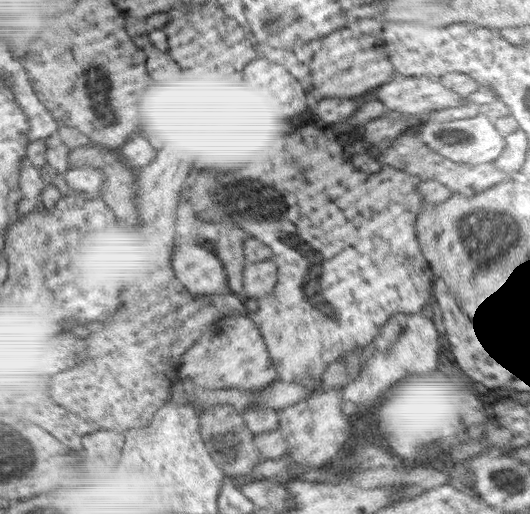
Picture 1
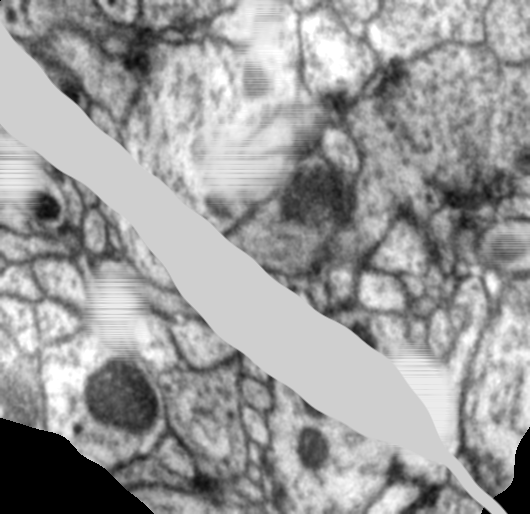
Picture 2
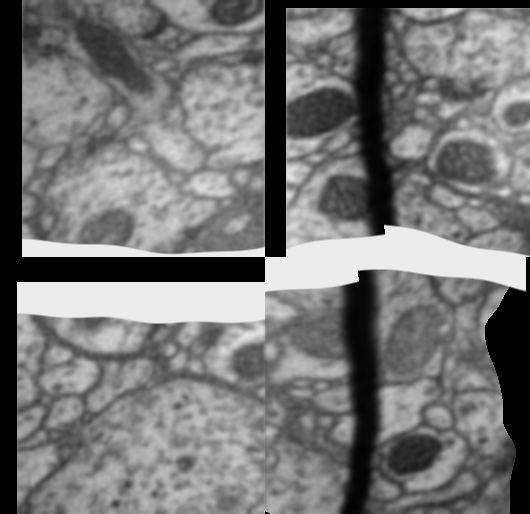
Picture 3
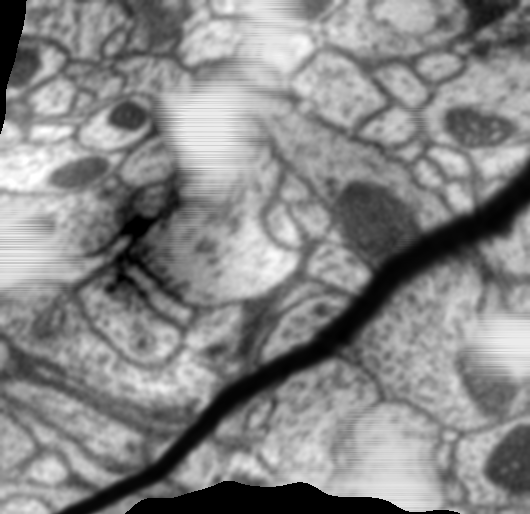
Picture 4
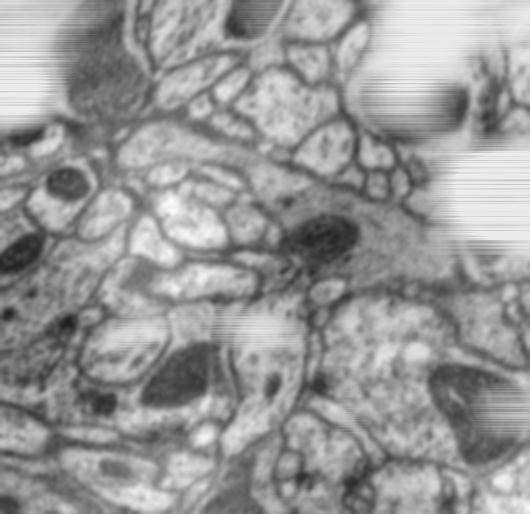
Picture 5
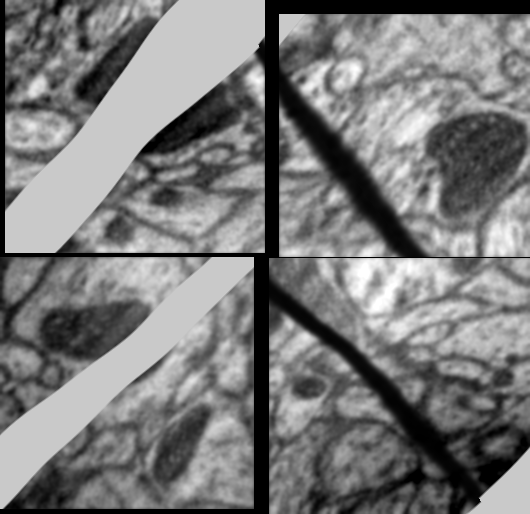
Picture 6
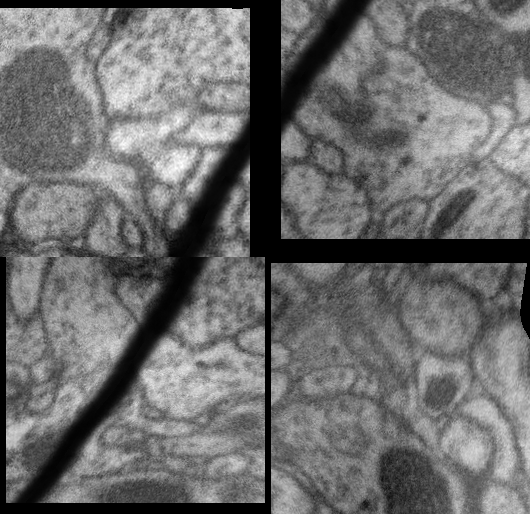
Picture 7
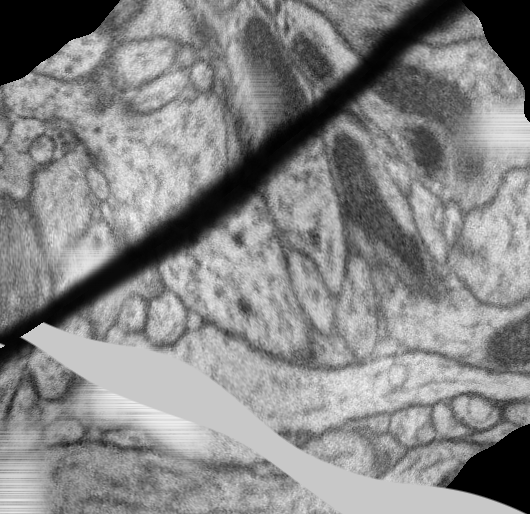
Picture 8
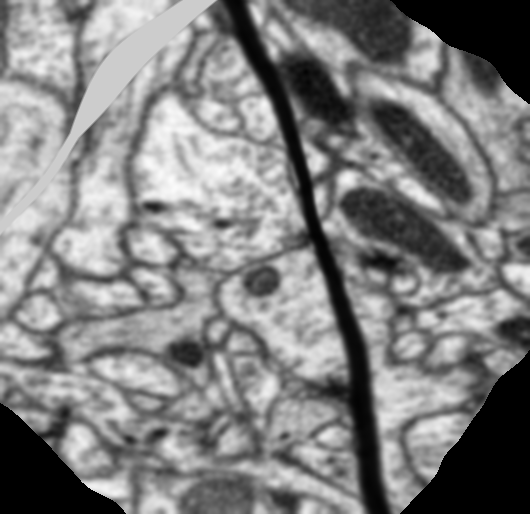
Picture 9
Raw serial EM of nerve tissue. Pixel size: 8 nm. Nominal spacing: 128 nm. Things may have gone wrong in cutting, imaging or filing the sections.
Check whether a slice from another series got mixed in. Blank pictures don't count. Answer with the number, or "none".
3

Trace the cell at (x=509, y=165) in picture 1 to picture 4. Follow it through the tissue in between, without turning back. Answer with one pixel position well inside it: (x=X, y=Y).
(x=51, y=99)

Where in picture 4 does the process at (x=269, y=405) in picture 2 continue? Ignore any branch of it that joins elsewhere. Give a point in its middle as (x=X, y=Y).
(x=409, y=90)

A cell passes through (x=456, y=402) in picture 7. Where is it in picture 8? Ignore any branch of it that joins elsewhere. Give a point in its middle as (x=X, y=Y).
(x=412, y=423)

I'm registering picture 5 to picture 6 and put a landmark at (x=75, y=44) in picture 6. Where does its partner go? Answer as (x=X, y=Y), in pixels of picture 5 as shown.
(x=102, y=361)

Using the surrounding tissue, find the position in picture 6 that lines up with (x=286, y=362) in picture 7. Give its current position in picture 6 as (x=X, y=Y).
(x=368, y=80)

